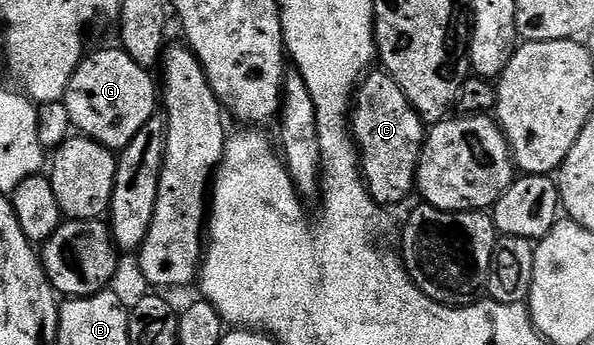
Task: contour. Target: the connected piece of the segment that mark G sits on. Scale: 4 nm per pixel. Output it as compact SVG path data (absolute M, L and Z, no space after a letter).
M97 50L92 54L93 51L81 59L77 71L71 76L63 99L63 110L71 116L73 130L78 135L95 140L109 150L120 152L127 148L127 144L131 144L131 140L135 140L135 136L139 136L143 124L147 124L147 120L151 120L158 113L159 82L149 75L152 73L146 67L135 64L135 60L131 60L125 50Z

